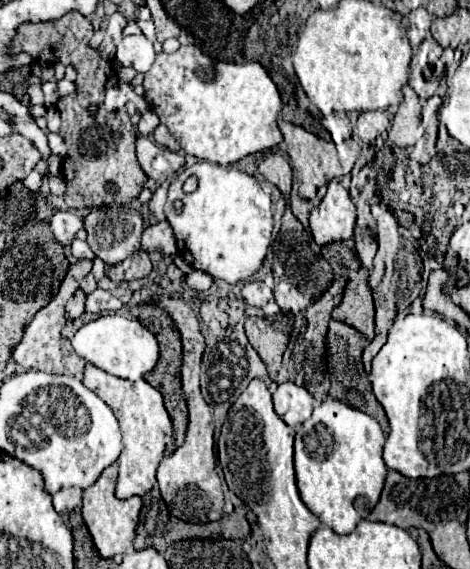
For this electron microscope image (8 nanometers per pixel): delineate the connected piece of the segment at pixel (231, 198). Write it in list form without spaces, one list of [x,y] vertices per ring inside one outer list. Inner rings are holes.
[[[198,161],[198,163],[194,163],[192,167],[188,167],[186,171],[182,171],[178,177],[176,177],[176,181],[170,185],[170,189],[168,189],[168,201],[166,201],[166,219],[168,219],[168,223],[172,225],[172,229],[174,229],[174,237],[176,237],[176,241],[178,241],[178,251],[182,253],[182,257],[186,259],[186,261],[190,261],[196,269],[200,269],[200,271],[204,271],[204,273],[208,273],[208,275],[212,275],[214,279],[222,279],[222,281],[226,281],[226,283],[236,283],[236,281],[244,281],[244,279],[248,279],[252,273],[256,273],[258,269],[260,269],[260,265],[262,265],[262,261],[264,261],[264,257],[266,257],[266,251],[268,251],[268,247],[270,247],[270,235],[272,235],[272,203],[270,203],[270,197],[262,191],[262,187],[260,187],[260,183],[254,179],[254,177],[250,177],[248,173],[244,173],[244,171],[240,171],[238,167],[222,167],[222,165],[216,165],[216,163],[208,163],[208,161]],[[190,175],[196,175],[196,179],[198,179],[198,189],[194,191],[194,193],[184,193],[182,191],[182,183],[190,177]],[[176,199],[180,199],[182,201],[182,211],[174,211],[174,201]]]

